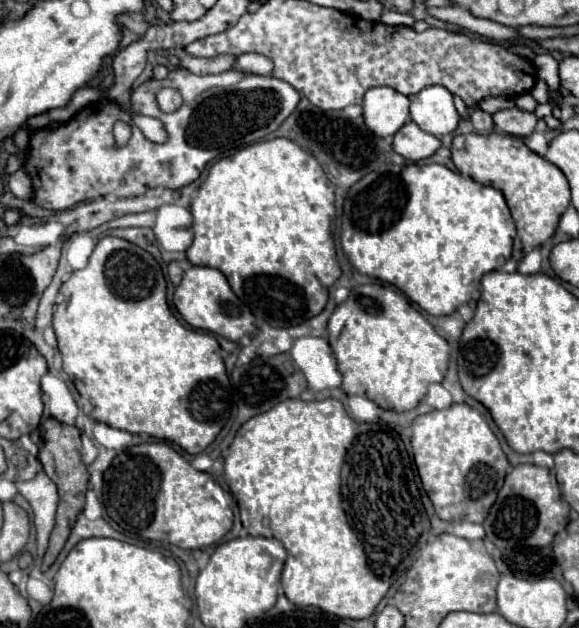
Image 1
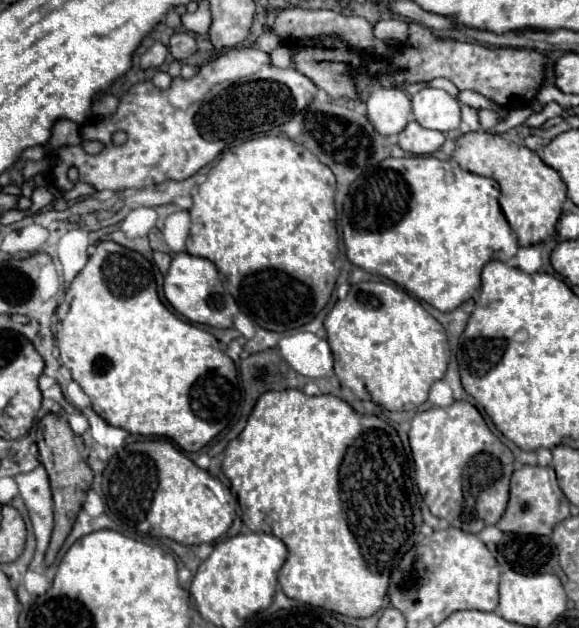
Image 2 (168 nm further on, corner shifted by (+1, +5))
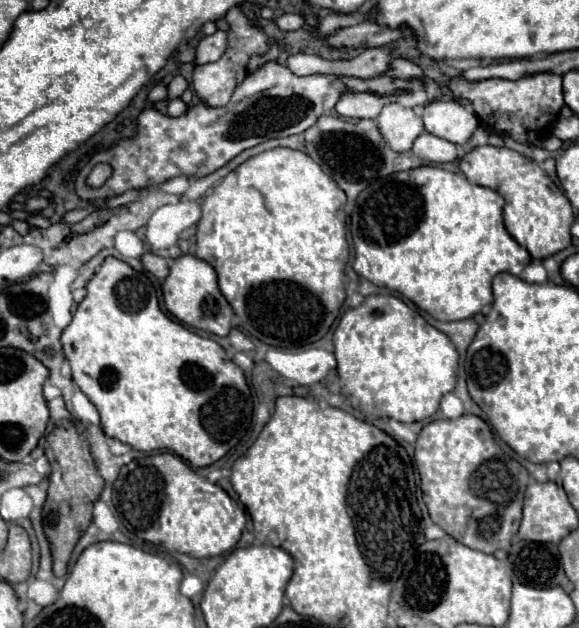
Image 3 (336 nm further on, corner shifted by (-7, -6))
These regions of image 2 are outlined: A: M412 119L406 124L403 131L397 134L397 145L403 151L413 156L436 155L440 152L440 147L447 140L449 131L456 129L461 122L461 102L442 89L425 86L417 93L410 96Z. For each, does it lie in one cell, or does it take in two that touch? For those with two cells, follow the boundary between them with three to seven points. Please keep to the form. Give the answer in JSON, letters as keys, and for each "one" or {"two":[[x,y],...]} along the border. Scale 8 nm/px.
{"A":{"two":[[412,119],[425,128],[439,130],[447,135]]}}

